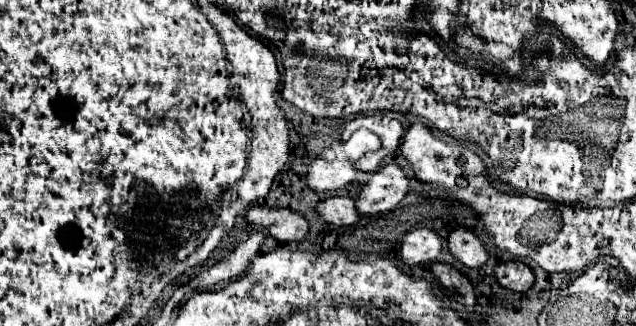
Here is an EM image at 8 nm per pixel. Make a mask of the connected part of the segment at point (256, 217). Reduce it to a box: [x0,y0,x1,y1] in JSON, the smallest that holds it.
[246,206,310,242]

